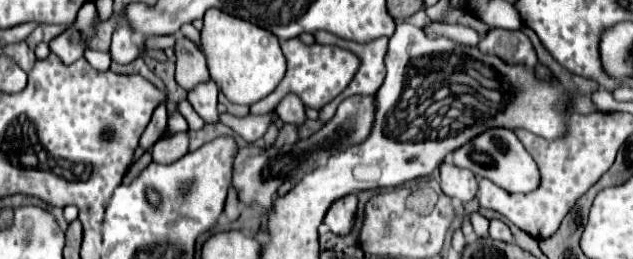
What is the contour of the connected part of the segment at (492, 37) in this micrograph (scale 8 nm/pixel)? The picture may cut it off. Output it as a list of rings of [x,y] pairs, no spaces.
[[[491,29],[489,33],[479,41],[479,49],[483,53],[497,55],[507,63],[521,63],[527,67],[537,65],[537,55],[533,51],[533,45],[523,31]]]

